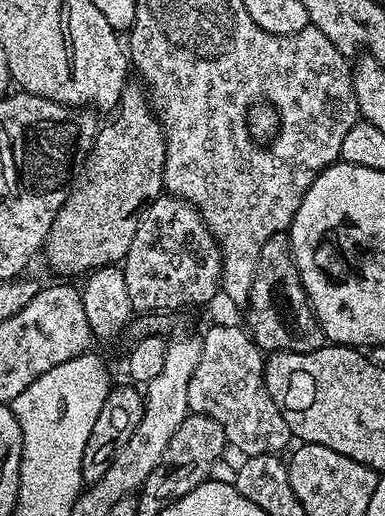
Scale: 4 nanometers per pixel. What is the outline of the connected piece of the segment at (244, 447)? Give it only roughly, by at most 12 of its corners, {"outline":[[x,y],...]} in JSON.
{"outline":[[214,324],[190,412],[243,457],[285,453],[284,414],[245,327]]}

